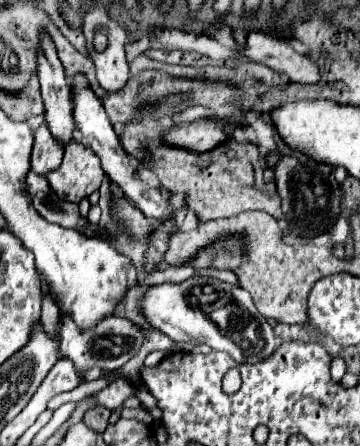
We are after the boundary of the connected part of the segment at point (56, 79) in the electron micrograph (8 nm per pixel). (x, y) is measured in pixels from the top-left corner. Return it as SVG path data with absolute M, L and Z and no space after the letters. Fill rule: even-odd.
M44 36L44 50L40 52L38 80L44 100L44 124L48 126L50 134L66 146L74 140L76 130L76 122L72 116L72 90L68 78L64 76L64 68L54 52L54 44L48 36Z

